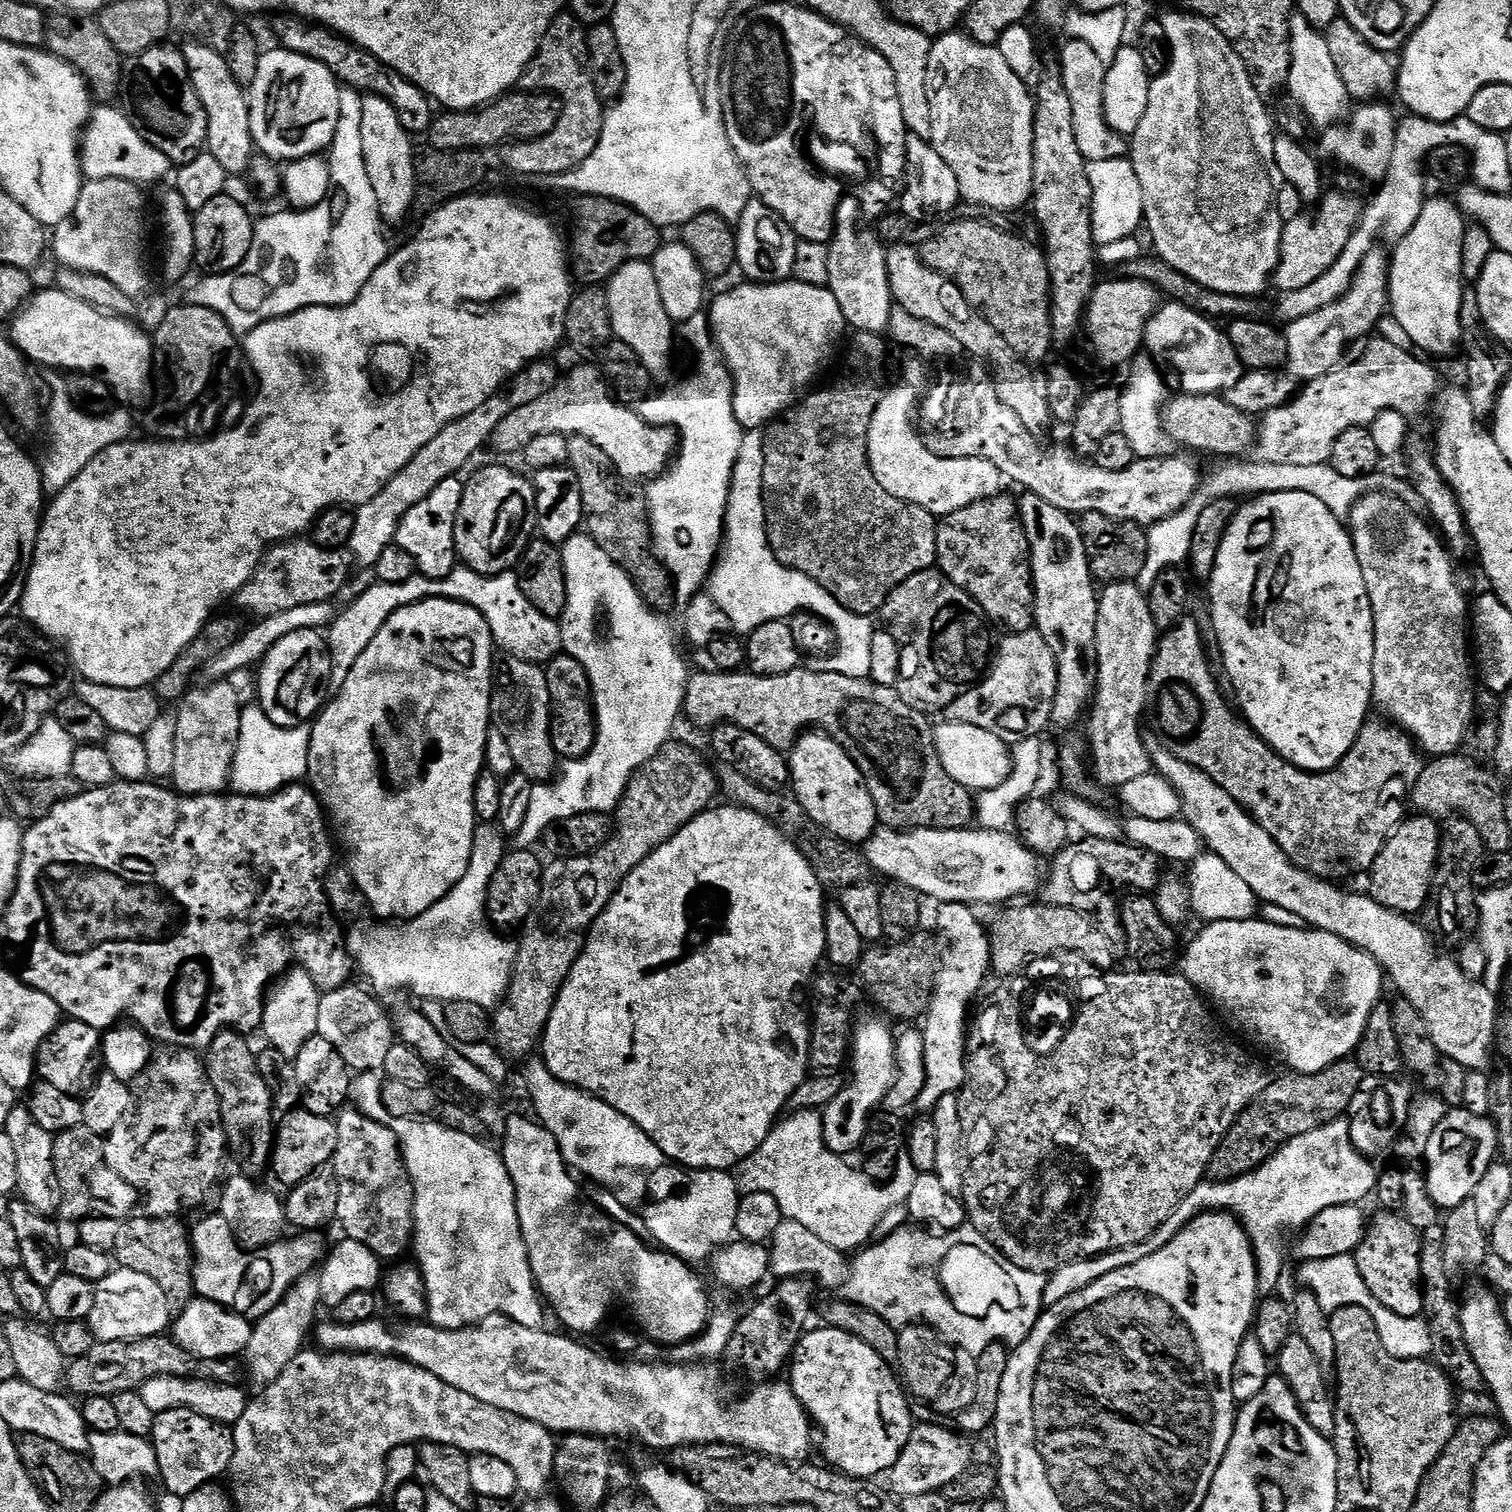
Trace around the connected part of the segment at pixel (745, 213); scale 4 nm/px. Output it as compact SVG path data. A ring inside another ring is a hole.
M753 198L746 210L742 210L742 218L735 225L734 231L736 262L739 271L744 271L749 281L775 284L792 276L798 237L773 208L763 204L759 198Z

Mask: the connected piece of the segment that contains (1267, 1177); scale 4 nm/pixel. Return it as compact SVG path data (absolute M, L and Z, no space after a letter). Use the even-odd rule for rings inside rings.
M1341 1118L1322 1126L1318 1130L1310 1130L1310 1134L1302 1134L1280 1147L1264 1164L1259 1164L1253 1172L1247 1172L1241 1176L1235 1176L1233 1180L1219 1182L1201 1182L1190 1195L1179 1204L1166 1222L1162 1222L1143 1242L1120 1248L1116 1252L1102 1252L1099 1256L1086 1256L1078 1260L1070 1260L1067 1264L1060 1265L1055 1272L1048 1276L1048 1285L1044 1291L1045 1305L1051 1306L1062 1302L1062 1298L1070 1298L1078 1290L1086 1290L1090 1282L1098 1282L1106 1274L1114 1270L1122 1270L1122 1266L1134 1266L1134 1262L1142 1262L1150 1254L1154 1254L1162 1246L1166 1246L1177 1234L1196 1216L1204 1212L1230 1212L1243 1224L1248 1231L1248 1239L1252 1241L1252 1251L1256 1253L1256 1271L1260 1274L1260 1290L1264 1294L1272 1294L1277 1291L1280 1279L1284 1276L1284 1252L1286 1256L1286 1244L1280 1241L1280 1232L1288 1232L1291 1228L1303 1230L1308 1223L1322 1210L1330 1210L1330 1206L1342 1206L1343 1204L1359 1205L1373 1195L1378 1179L1377 1169L1372 1169L1373 1161L1363 1156L1354 1146L1350 1138L1350 1126L1347 1119Z

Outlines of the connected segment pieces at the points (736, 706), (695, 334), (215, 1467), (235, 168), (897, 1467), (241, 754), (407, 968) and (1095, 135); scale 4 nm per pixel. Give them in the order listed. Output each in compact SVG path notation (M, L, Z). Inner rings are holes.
M801 666L790 670L790 674L774 674L773 676L759 676L750 670L734 672L693 671L688 677L688 688L684 691L685 717L689 716L696 724L701 724L705 730L711 730L717 724L737 724L744 730L758 734L770 746L781 750L791 749L800 739L805 730L819 730L825 736L834 738L854 758L858 770L864 775L866 786L870 790L870 798L874 798L876 819L883 827L911 830L913 828L962 828L964 820L964 796L966 789L946 770L935 758L929 758L923 764L916 760L908 768L908 740L928 740L934 736L933 729L928 728L928 720L923 711L913 708L911 704L900 697L895 688L887 688L876 684L871 678L846 678L846 674L821 670L815 672L812 668Z
M709 317L690 318L682 328L696 359L696 376L639 401L638 411L651 424L675 428L678 433L678 455L646 491L655 551L674 581L675 595L687 602L705 587L721 551L728 491L745 429L734 414L732 375L712 339Z
M175 1408L158 1412L150 1439L158 1458L159 1483L164 1483L163 1491L169 1496L183 1498L194 1494L203 1484L219 1481L219 1476L227 1473L234 1458L232 1428L194 1410Z
M188 42L188 45L183 45L182 51L190 82L206 110L206 151L214 154L214 158L218 158L222 170L226 170L229 177L243 177L254 155L246 90L238 82L234 82L234 74L230 74L230 66L223 51L208 48L199 42Z
M939 1423L916 1424L913 1427L910 1438L890 1473L893 1488L891 1491L897 1497L940 1492L947 1484L954 1482L954 1478L958 1478L965 1470L973 1467L972 1444L951 1427L940 1427Z
M245 707L240 714L236 757L232 759L231 787L242 796L270 796L290 784L303 781L308 774L311 737L311 727L283 728L270 722L270 718L260 707Z
M477 823L470 854L470 866L466 874L462 874L462 882L458 882L430 910L421 916L395 926L372 928L364 940L364 968L368 976L380 988L392 992L395 988L409 988L421 1001L461 1000L474 1002L478 1006L492 1010L503 1001L512 982L512 967L516 964L517 945L507 940L507 935L493 928L488 919L488 887L494 878L494 870L502 862L506 851L505 837L495 823Z
M1071 38L1065 39L1064 49L1060 52L1060 69L1058 75L1066 86L1066 95L1070 98L1070 111L1074 116L1074 138L1078 138L1078 150L1082 150L1085 161L1106 162L1127 157L1130 144L1119 132L1106 122L1102 90L1106 82L1108 69L1094 54L1088 43Z

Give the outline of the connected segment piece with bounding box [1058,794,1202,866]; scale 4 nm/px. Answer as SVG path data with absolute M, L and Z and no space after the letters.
M1071 794L1065 795L1064 801L1059 801L1058 807L1060 812L1069 822L1073 829L1081 828L1085 837L1094 840L1119 840L1121 836L1130 844L1136 844L1140 848L1145 848L1160 857L1161 861L1168 862L1173 860L1176 864L1191 865L1192 861L1202 855L1202 841L1199 834L1188 821L1183 818L1174 820L1163 820L1154 822L1150 818L1129 815L1128 821L1124 824L1124 833L1120 833L1120 824L1104 808L1099 808L1099 803L1083 800L1081 796Z

